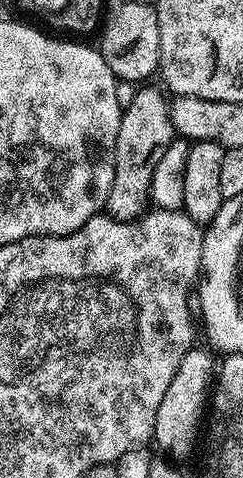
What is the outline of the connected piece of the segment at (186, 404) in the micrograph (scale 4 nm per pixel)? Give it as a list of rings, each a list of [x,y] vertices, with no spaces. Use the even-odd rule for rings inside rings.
[[[193,347],[179,363],[178,371],[174,373],[174,380],[170,381],[170,386],[166,389],[165,396],[162,397],[158,414],[155,417],[153,442],[163,450],[161,451],[163,454],[174,461],[189,455],[199,431],[200,434],[202,431],[216,371],[215,362],[212,363],[208,355],[210,353],[207,350],[204,351],[199,347]]]

